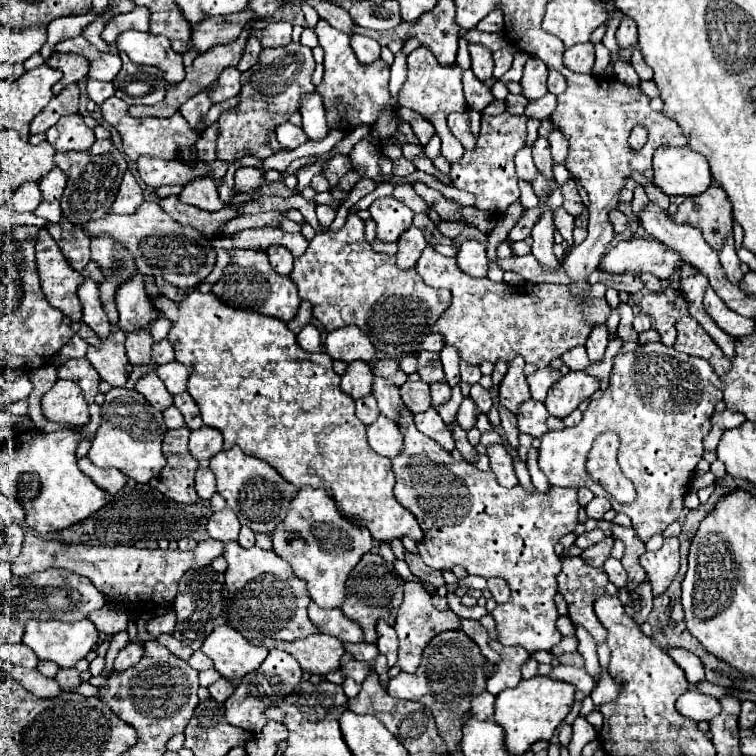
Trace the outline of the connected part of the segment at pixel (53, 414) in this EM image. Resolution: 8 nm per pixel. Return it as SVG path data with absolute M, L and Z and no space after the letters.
M56 381L54 387L42 395L42 415L54 423L86 425L90 421L88 403L74 381Z

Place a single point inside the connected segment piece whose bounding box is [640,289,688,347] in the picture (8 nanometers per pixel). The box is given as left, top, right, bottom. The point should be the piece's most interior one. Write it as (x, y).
(664, 308)

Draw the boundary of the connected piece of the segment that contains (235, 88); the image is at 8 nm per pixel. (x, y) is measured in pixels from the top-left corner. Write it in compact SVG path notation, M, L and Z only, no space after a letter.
M236 67L224 69L208 91L212 103L222 103L228 101L230 97L236 97L240 93L240 71Z

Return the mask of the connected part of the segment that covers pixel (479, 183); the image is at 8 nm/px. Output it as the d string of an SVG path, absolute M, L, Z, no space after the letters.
M502 113L496 117L482 115L482 131L472 151L466 151L464 157L450 167L450 181L452 187L468 191L476 195L478 209L490 211L494 217L502 217L506 209L520 197L518 177L514 169L514 155L526 143L526 115L510 115Z

